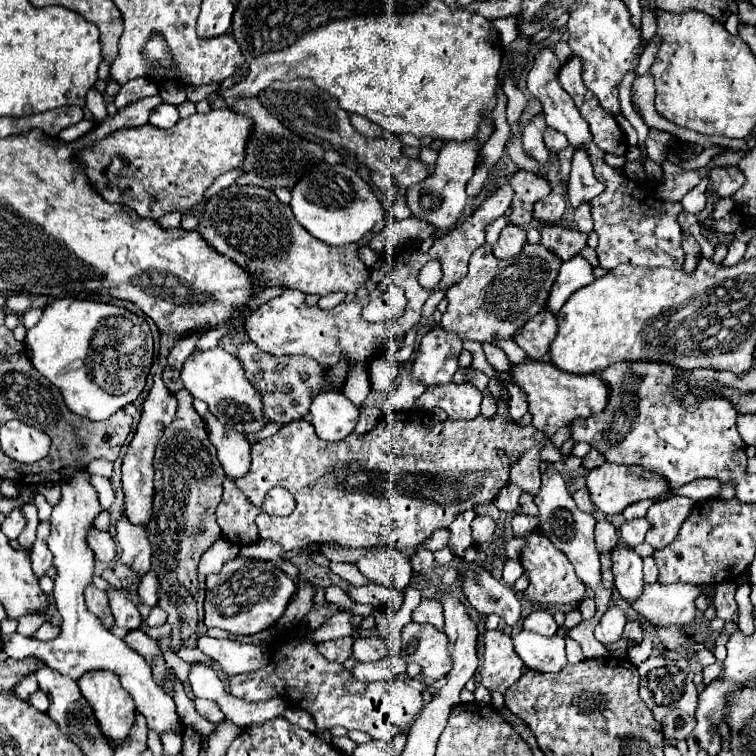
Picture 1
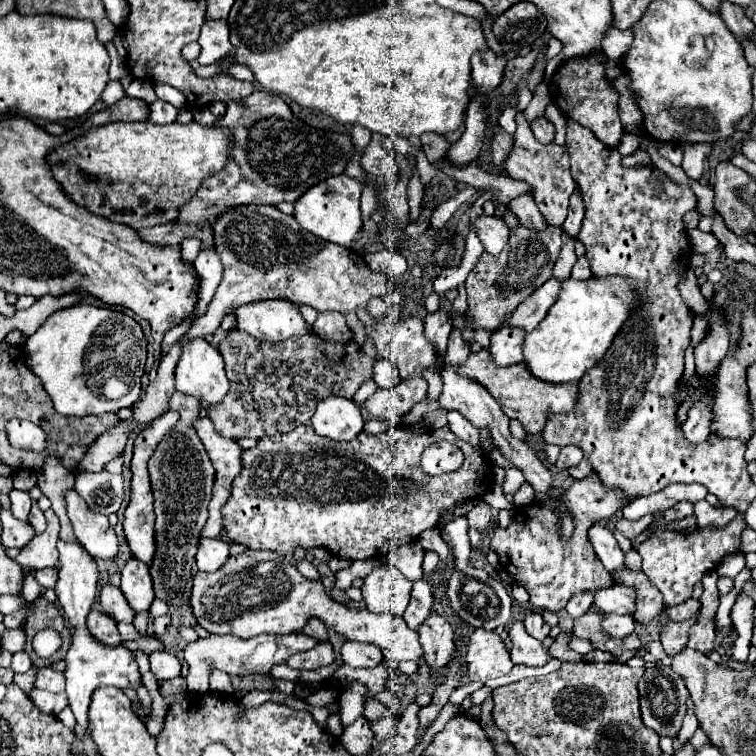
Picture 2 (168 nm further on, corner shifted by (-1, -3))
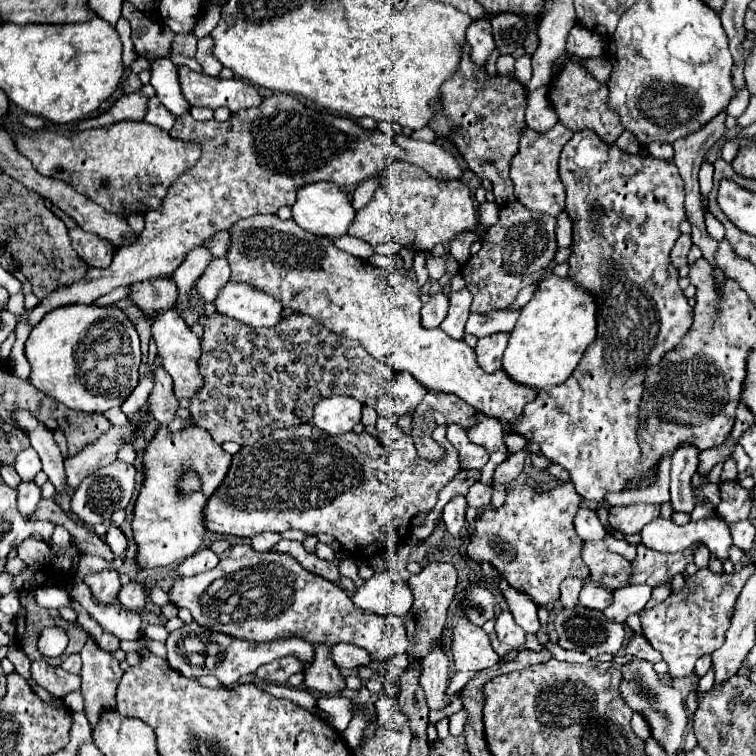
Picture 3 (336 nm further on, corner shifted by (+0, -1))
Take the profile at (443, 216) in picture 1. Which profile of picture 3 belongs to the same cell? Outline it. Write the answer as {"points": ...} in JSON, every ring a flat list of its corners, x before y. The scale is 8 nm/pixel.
{"points":[[479,19,467,29,467,43,471,45,471,61,479,67,487,65,489,55,495,49,489,19]]}

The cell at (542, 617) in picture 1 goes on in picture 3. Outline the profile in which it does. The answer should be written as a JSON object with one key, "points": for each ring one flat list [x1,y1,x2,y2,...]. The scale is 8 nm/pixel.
{"points":[[507,589,507,591,503,591,503,595,507,597,509,611,513,613,517,625,525,633,537,633,541,629,541,623,537,617,537,605,533,605,531,597,517,589]]}

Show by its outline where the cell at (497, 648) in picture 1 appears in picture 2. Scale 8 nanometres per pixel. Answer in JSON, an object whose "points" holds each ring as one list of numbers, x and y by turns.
{"points":[[476,629,466,647,466,669,468,669,468,679,470,681,486,681,494,677,508,675,512,669,510,653,506,651,502,639,492,631,486,629]]}

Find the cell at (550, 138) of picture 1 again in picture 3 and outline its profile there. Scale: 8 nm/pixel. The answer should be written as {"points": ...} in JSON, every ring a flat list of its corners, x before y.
{"points":[[547,87,535,89,531,95,527,95,527,111,525,111,525,123,529,129,537,133,549,131,559,119,555,109,549,105,547,99]]}

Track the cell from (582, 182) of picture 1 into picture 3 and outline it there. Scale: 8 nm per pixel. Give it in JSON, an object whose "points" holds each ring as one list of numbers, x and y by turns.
{"points":[[563,211,557,215,557,245,569,247,571,235,573,235,573,219,569,217,567,211]]}

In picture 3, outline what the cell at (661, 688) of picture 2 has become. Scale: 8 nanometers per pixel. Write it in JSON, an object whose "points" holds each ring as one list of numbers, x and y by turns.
{"points":[[635,713,633,715,633,719,631,719,631,727,633,727,633,731,641,737,641,739,649,739,651,737,651,725,649,725,649,721,645,719,645,715,643,713]]}

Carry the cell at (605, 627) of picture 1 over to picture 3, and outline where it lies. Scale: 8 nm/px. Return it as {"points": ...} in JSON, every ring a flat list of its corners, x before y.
{"points":[[629,585,629,589,615,591,613,605,605,609,605,617,615,623,625,623,625,619,633,613,639,613,651,597,651,589,647,585]]}

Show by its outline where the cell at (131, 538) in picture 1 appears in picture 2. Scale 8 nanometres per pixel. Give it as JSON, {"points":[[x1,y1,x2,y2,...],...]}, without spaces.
{"points":[[130,559,122,569,122,585,120,585,128,605,134,609,134,613,148,611,150,603,154,601,154,589,152,579,148,573,148,567,140,563,138,559]]}

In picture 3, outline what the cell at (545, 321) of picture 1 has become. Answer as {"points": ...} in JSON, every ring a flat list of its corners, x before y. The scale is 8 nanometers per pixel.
{"points":[[493,333,493,335,479,339,475,353,477,353,477,361,483,371,493,373,501,369,503,351,507,347,507,341,509,341,509,333]]}

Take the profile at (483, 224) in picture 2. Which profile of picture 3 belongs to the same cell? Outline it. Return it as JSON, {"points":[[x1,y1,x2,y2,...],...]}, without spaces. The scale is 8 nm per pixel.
{"points":[[395,161,381,177,381,185,375,191,373,199,357,211,349,235,367,241,377,247,387,241,397,241,405,247,427,251,439,243,451,241,457,233,477,231,481,241,487,235,487,229,479,223,479,213,473,203,473,195,463,181,443,181,425,173,425,169,407,163]]}

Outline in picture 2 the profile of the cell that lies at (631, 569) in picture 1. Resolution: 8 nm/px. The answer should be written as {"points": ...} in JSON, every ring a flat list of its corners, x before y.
{"points":[[594,523,594,527,590,527,590,531,588,531,588,539,590,539,596,555,600,557,600,561,604,563,604,567,610,573,614,573,616,569,624,569,624,553,618,547,618,541,614,539,610,529,606,529,600,523]]}

